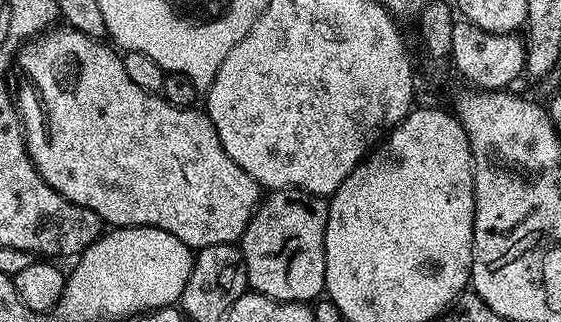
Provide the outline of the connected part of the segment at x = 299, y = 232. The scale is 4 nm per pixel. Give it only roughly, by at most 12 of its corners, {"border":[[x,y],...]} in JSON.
{"border":[[271,190],[241,241],[273,300],[324,295],[324,197]]}

